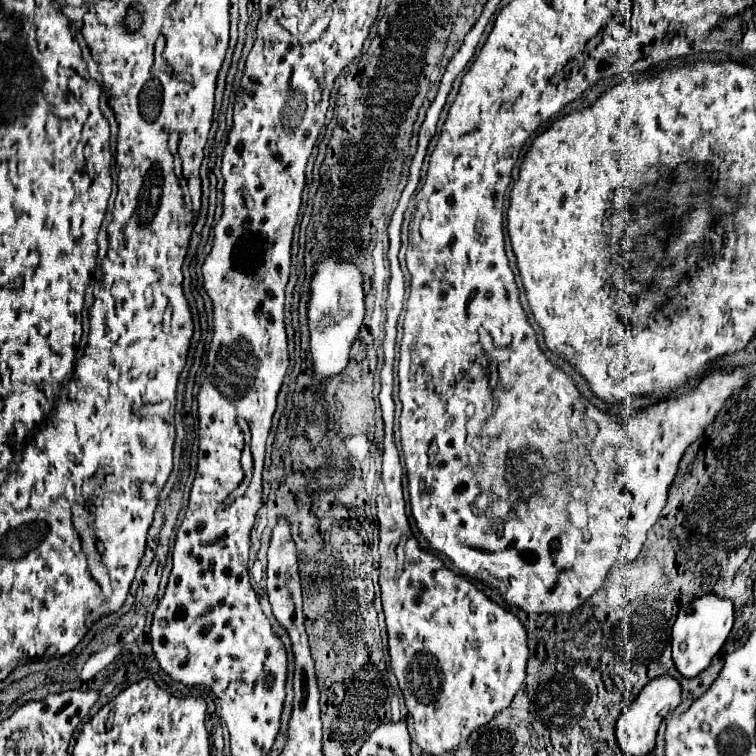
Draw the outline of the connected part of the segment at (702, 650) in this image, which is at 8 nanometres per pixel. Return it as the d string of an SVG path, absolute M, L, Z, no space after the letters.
M702 595L680 609L678 619L672 629L672 659L676 669L684 677L700 675L712 661L712 657L722 649L730 629L734 623L734 607L730 599L722 599L716 595Z

